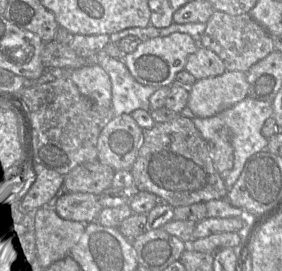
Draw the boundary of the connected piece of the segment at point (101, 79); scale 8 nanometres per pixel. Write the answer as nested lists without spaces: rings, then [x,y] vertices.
[[[91,64],[69,72],[69,77],[86,97],[104,108],[110,108],[112,86],[109,75],[98,64]]]

